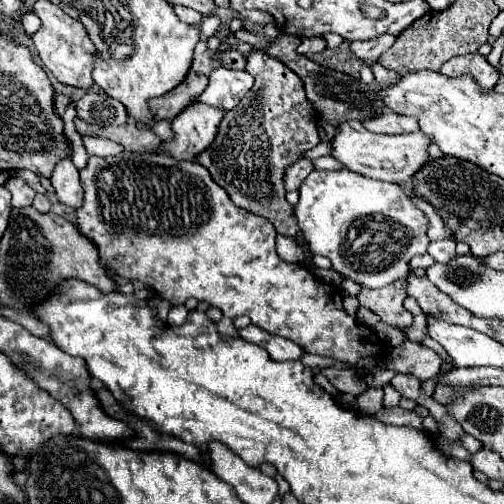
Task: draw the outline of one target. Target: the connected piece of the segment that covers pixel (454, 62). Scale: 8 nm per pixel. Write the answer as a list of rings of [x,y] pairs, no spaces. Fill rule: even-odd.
[[[478,52],[456,56],[456,58],[448,60],[442,66],[442,74],[448,74],[448,76],[472,74],[482,88],[494,88],[498,78],[500,78],[500,72],[488,62],[486,56],[482,56]]]

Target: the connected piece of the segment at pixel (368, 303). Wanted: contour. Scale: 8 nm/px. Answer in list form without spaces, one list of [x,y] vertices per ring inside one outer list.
[[[406,280],[392,282],[378,290],[362,288],[362,292],[358,294],[362,306],[370,308],[372,312],[376,312],[382,318],[382,322],[386,322],[388,326],[398,328],[402,332],[406,332],[412,326],[412,314],[402,306],[406,296],[408,296]]]

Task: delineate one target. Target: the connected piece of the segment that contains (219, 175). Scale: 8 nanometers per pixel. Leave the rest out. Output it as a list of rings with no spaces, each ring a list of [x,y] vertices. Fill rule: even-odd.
[[[252,48],[248,54],[246,70],[256,80],[252,90],[242,98],[240,106],[226,112],[214,144],[208,150],[204,150],[204,154],[200,154],[200,158],[196,158],[196,160],[212,174],[214,182],[218,182],[230,194],[230,198],[236,206],[268,218],[274,224],[278,234],[296,238],[296,236],[300,236],[300,230],[296,230],[296,220],[292,218],[292,206],[286,202],[282,174],[284,174],[286,166],[300,160],[302,152],[314,148],[320,142],[318,130],[316,130],[316,112],[304,94],[304,84],[300,82],[300,78],[278,58],[272,58],[264,52],[260,52],[258,48]]]

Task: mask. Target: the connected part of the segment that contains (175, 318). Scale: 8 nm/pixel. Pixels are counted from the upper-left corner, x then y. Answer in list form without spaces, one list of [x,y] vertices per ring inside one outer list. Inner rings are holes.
[[[178,304],[178,306],[172,306],[172,310],[168,314],[168,322],[170,322],[170,326],[176,326],[176,324],[184,322],[186,316],[188,316],[188,310],[184,308],[184,304]]]

